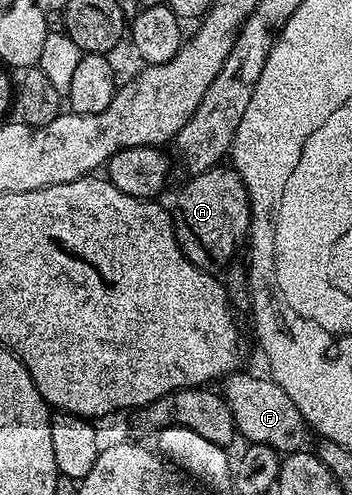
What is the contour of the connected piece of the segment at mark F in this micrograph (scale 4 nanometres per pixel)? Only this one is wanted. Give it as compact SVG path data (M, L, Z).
M238 371L224 378L223 396L227 407L231 407L231 415L237 424L238 434L246 442L254 445L270 445L282 455L299 453L306 448L311 438L309 424L303 419L299 407L291 403L287 391L279 387L268 375L256 377L253 373Z

